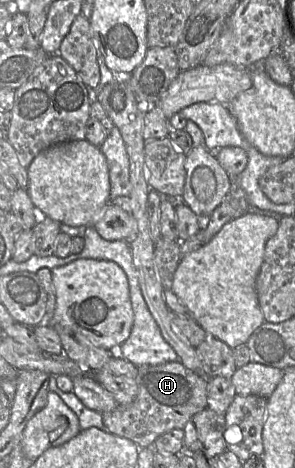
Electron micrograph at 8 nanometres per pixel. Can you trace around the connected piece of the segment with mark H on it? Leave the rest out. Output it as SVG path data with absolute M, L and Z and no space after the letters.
M179 360L137 367L138 395L135 400L102 413L104 425L111 433L128 438L141 447L149 447L160 435L174 428L184 429L195 414L208 407L208 379L186 368Z

